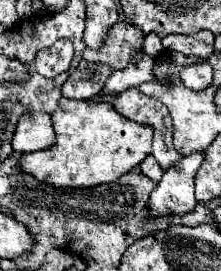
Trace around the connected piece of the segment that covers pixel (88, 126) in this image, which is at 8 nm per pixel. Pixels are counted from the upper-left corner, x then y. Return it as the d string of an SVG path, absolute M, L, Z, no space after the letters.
M60 98L52 122L56 144L40 152L22 154L22 170L56 188L90 188L114 182L152 152L154 128L118 116L116 108L108 102Z

